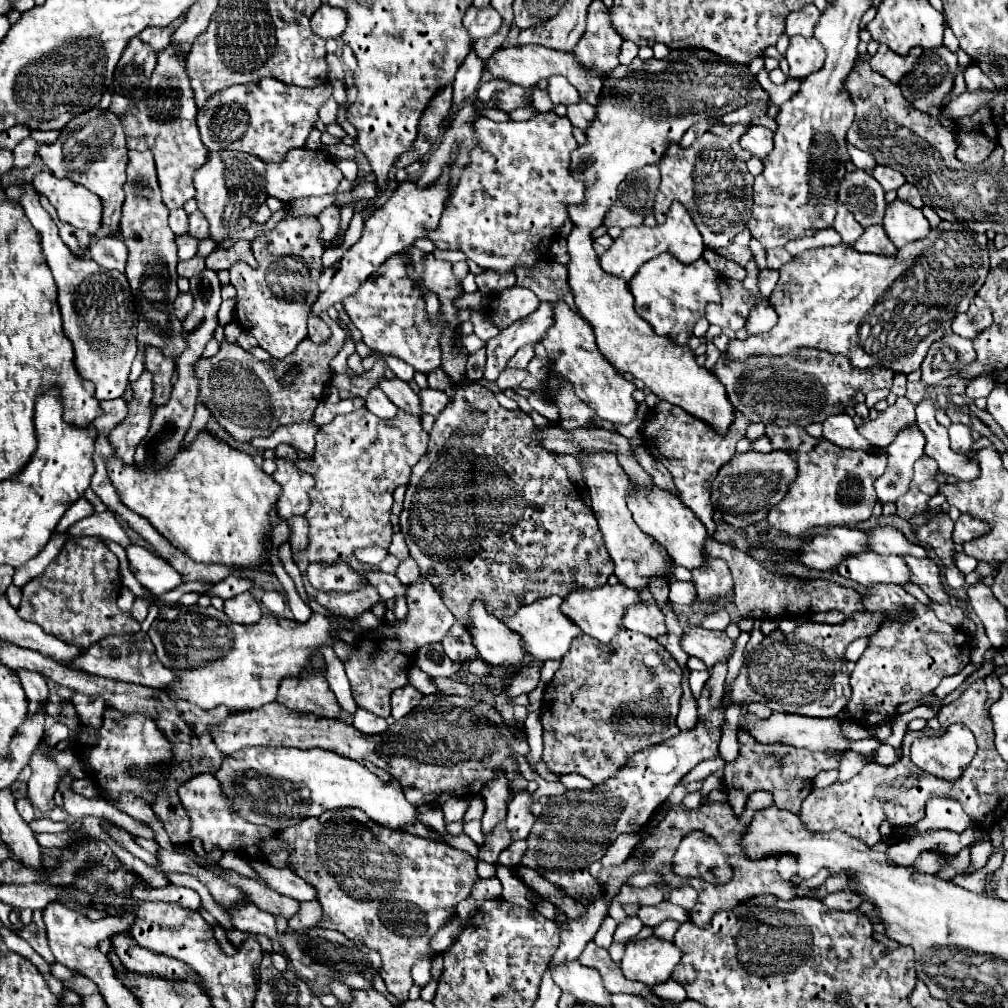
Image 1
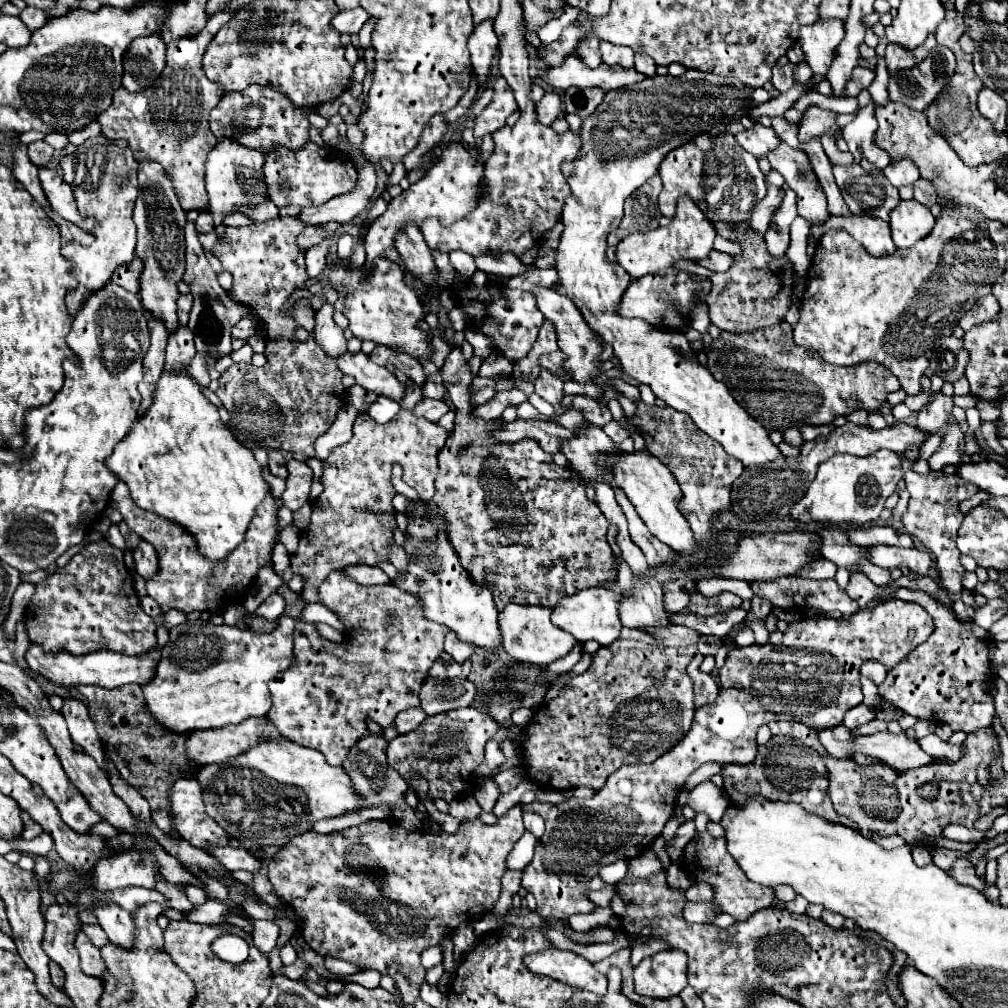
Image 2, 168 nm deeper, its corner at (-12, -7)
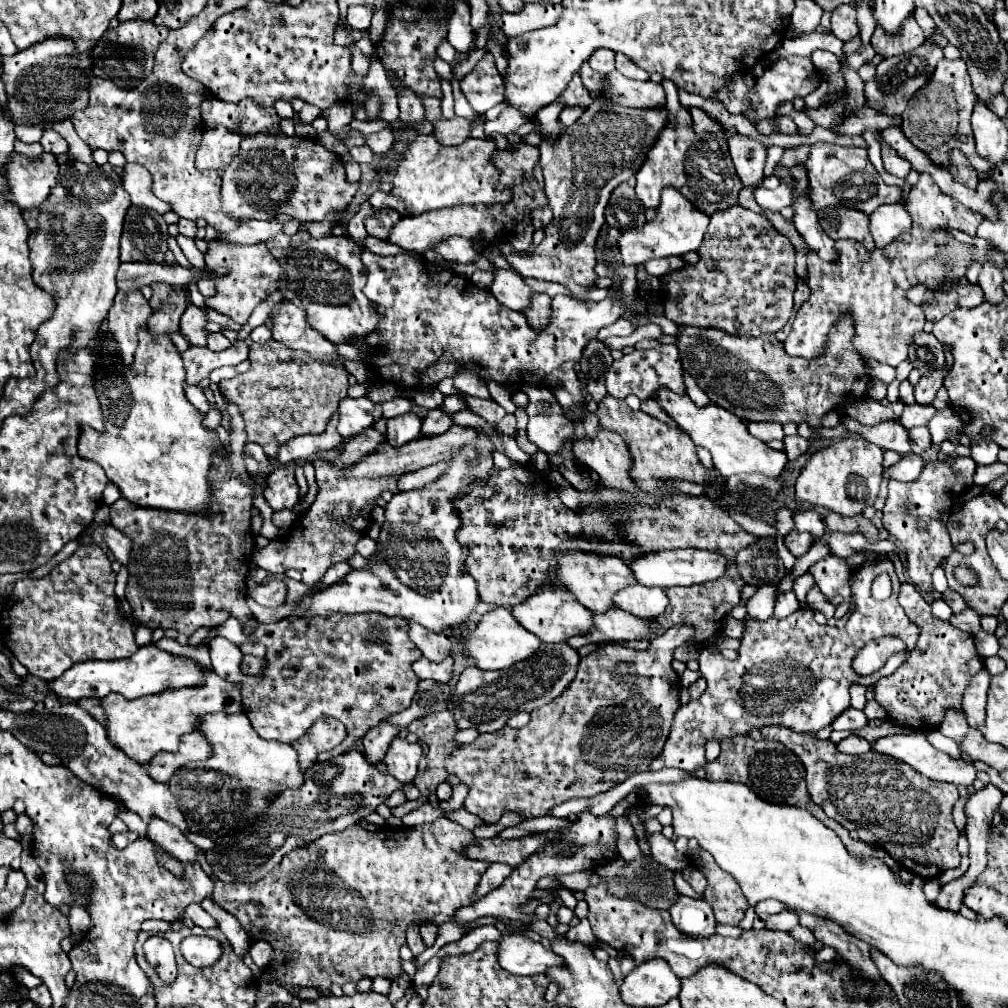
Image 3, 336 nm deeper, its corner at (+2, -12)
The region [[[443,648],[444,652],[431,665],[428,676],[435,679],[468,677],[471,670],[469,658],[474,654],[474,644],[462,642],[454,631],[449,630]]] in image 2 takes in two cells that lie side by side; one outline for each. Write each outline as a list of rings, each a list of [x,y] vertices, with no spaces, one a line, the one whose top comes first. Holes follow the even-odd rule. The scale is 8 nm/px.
[[[449,630],[446,634],[443,648],[446,654],[450,655],[454,661],[460,664],[469,660],[475,650],[474,644],[462,642],[452,630]]]
[[[442,652],[440,657],[431,665],[428,676],[435,679],[466,678],[469,675],[471,664],[469,660],[465,663],[458,663],[454,659]]]

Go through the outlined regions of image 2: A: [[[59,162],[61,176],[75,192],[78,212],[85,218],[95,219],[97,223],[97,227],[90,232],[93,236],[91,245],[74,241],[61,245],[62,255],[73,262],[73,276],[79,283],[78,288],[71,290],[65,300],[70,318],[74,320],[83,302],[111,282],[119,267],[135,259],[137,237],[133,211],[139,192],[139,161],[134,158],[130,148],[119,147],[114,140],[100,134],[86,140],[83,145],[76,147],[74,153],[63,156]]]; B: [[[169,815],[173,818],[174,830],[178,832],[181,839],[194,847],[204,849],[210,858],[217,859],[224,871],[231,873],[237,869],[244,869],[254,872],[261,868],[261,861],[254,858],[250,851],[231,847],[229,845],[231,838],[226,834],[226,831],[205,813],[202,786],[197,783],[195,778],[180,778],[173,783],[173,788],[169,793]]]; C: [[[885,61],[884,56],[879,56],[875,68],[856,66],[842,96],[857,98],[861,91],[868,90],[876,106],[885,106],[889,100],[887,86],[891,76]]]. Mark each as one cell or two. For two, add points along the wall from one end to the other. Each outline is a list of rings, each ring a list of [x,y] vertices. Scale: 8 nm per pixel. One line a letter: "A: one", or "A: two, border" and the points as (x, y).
A: one
B: two, border (228, 845), (216, 845), (212, 842), (207, 842), (204, 848)
C: two, border (873, 68), (875, 75), (865, 89)

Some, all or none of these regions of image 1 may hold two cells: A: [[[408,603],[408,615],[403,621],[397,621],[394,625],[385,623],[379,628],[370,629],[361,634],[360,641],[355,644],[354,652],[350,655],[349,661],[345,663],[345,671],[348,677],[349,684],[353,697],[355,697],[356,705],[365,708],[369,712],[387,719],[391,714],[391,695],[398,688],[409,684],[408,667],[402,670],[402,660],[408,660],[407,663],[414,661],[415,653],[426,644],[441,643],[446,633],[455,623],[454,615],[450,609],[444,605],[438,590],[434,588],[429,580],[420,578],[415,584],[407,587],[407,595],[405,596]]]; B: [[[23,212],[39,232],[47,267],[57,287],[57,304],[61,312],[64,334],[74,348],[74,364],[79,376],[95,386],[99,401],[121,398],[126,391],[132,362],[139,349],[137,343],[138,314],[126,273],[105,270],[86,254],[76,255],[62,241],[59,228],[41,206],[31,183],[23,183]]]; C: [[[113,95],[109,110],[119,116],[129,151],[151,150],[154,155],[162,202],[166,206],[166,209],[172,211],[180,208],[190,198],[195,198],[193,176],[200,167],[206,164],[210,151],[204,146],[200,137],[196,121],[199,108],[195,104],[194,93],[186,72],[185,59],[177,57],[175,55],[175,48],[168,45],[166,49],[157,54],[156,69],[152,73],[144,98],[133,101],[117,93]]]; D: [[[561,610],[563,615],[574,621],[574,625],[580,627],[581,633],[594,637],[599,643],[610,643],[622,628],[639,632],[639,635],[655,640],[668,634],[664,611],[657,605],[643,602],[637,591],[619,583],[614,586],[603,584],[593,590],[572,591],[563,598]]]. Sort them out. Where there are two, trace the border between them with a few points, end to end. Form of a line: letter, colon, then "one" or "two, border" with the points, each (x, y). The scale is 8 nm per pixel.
A: one
B: one
C: one
D: two, border (642, 602), (631, 605), (625, 611), (621, 619), (620, 625), (622, 627)

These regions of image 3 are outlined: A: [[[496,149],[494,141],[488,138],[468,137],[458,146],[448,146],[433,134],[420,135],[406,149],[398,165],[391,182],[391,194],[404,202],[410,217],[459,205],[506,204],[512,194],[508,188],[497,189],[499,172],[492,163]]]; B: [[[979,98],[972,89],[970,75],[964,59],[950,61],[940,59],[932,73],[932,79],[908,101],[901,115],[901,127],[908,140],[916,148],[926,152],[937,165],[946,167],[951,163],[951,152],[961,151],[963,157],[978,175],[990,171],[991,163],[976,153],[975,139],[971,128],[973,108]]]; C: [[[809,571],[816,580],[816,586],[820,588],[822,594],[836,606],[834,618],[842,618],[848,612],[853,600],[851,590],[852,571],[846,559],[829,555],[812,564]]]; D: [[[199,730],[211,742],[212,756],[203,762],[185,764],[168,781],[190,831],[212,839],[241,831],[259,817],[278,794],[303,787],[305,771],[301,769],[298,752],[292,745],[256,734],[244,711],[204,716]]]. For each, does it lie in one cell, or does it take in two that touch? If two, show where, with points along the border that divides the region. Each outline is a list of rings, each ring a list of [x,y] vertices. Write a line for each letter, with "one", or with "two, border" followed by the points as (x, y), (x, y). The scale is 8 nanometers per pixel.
A: one
B: one
C: one
D: one

